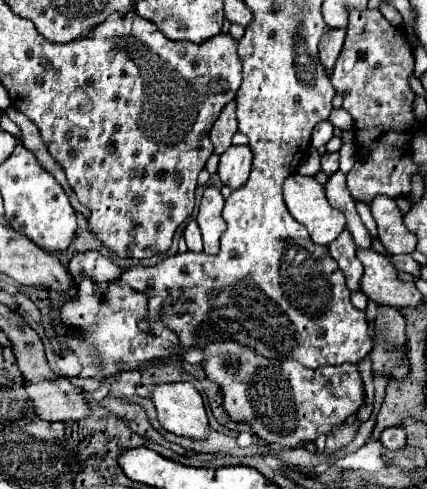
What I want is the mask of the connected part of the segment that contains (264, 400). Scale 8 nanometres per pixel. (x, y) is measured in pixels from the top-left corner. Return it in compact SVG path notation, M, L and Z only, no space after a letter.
M209 343L203 353L205 353L205 361L203 361L205 373L211 381L215 381L221 387L227 415L231 415L231 419L235 421L251 423L253 431L265 443L277 443L283 449L293 447L297 443L315 441L321 433L331 431L333 425L343 423L361 405L363 381L357 371L357 365L351 365L351 363L343 363L339 367L321 367L313 371L295 363L293 359L287 359L285 369L283 369L281 361L265 359L239 343Z

